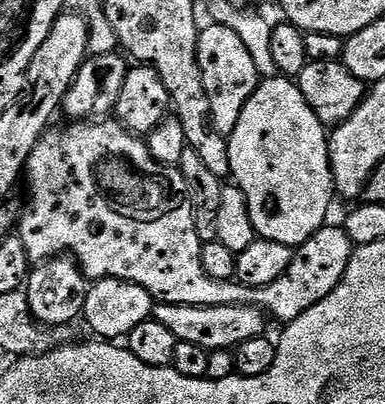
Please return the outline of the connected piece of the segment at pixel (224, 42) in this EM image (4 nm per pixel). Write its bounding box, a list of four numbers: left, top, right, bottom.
[198,24,262,136]

